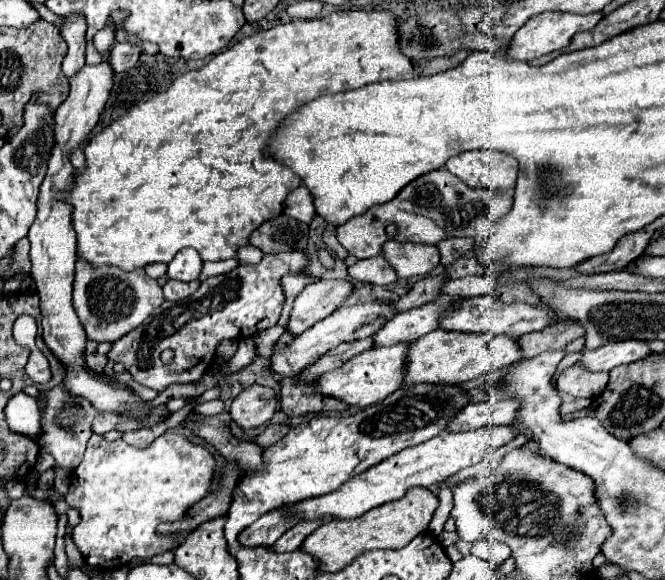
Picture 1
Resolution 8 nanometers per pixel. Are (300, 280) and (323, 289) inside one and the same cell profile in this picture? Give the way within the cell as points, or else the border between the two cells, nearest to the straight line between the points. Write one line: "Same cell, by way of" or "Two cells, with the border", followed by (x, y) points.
Two cells, with the border (287, 329), (296, 298), (308, 284), (316, 280)

